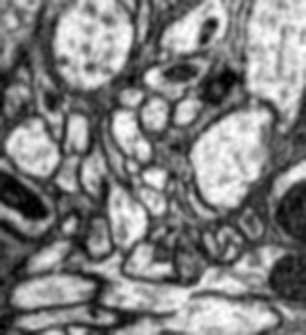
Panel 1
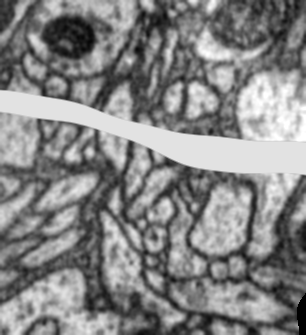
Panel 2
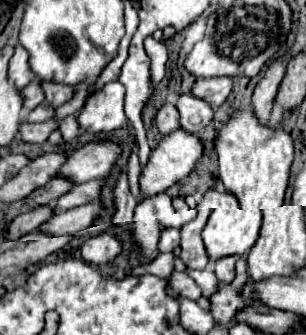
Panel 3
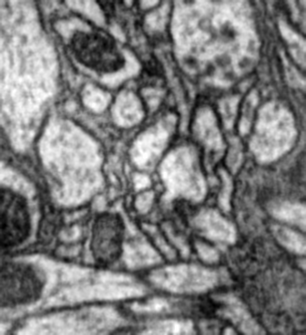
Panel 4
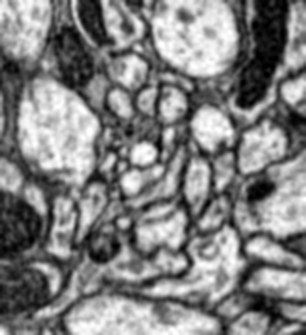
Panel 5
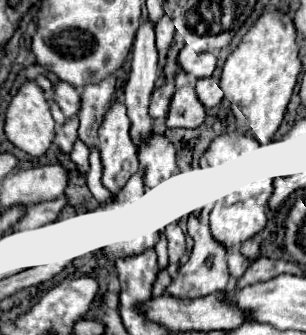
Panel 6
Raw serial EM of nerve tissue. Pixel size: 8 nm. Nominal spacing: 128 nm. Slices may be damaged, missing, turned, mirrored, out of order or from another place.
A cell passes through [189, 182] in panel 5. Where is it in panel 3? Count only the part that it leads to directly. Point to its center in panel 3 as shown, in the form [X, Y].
[57, 93]

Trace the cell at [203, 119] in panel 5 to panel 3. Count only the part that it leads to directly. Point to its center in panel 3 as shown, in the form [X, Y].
[32, 96]

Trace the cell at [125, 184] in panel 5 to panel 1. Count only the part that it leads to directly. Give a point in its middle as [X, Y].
[158, 206]

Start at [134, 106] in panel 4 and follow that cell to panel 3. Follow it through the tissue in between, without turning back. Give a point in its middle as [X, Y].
[195, 115]

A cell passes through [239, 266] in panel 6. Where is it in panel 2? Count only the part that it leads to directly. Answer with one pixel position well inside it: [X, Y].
[219, 270]

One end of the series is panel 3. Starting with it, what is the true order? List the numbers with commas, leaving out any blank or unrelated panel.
3, 2, 6, 4, 1, 5

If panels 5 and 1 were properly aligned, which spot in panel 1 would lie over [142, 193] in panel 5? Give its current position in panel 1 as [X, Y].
[155, 206]

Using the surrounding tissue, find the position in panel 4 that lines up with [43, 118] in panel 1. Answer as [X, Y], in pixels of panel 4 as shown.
[255, 109]

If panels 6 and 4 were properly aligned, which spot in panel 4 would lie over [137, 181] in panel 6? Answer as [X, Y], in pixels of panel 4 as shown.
[169, 185]

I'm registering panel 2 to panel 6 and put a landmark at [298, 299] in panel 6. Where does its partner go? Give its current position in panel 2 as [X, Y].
[289, 298]

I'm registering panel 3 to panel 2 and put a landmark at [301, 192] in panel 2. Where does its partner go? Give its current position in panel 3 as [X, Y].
[292, 181]

